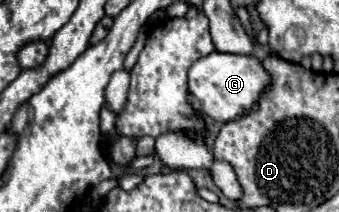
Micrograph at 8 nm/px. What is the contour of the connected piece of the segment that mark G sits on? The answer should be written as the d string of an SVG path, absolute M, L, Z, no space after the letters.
M214 51L198 59L188 71L188 91L198 99L200 111L220 123L232 121L244 111L252 109L268 81L268 73L262 69L254 55L230 55Z

